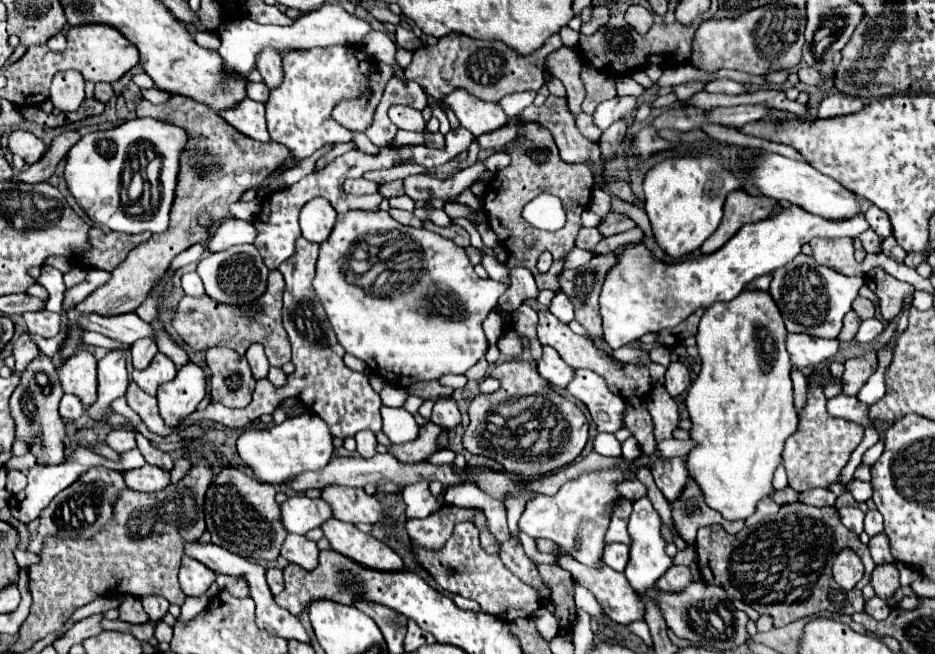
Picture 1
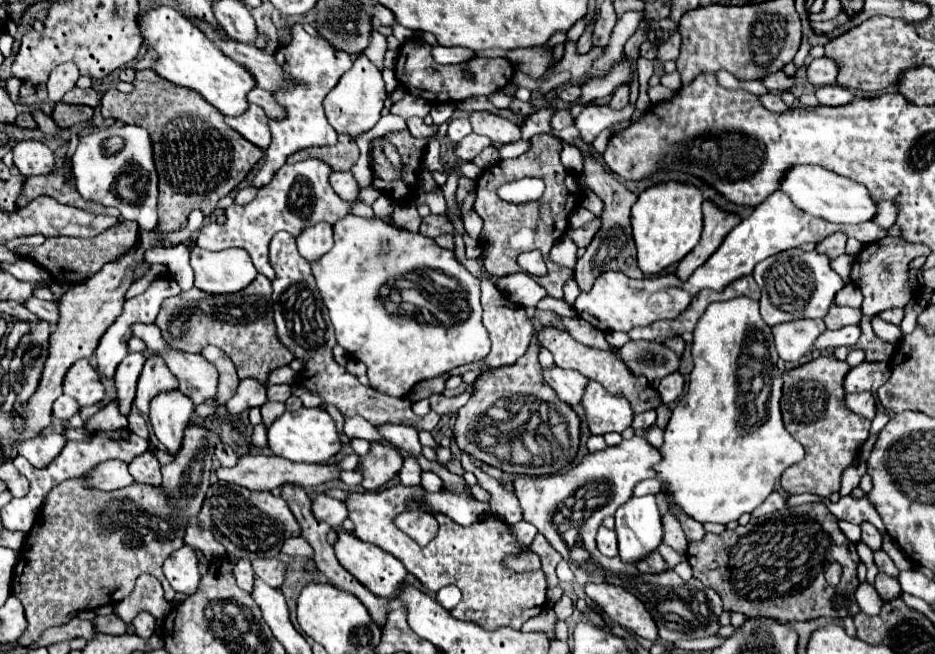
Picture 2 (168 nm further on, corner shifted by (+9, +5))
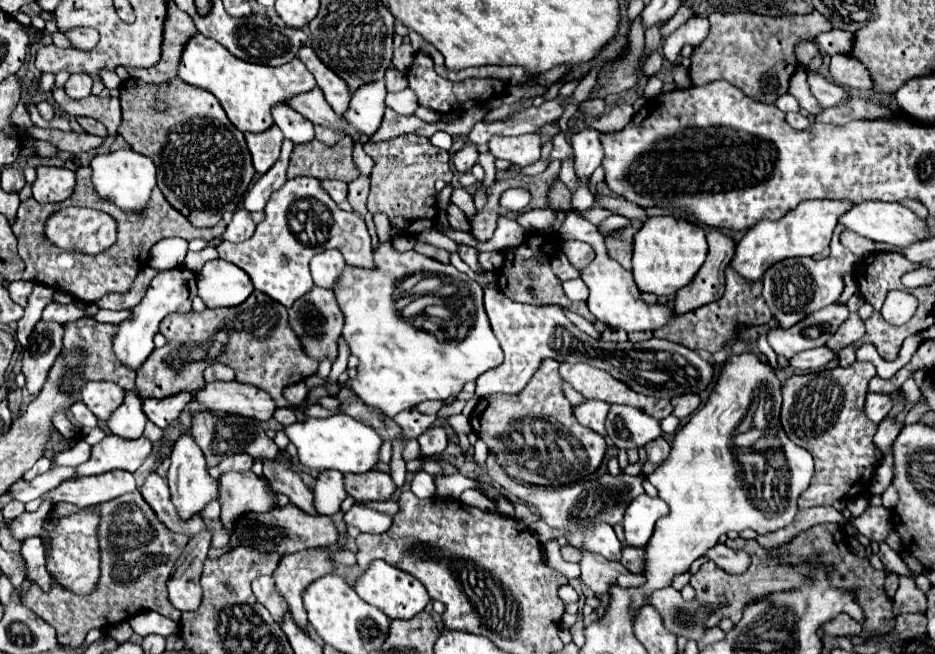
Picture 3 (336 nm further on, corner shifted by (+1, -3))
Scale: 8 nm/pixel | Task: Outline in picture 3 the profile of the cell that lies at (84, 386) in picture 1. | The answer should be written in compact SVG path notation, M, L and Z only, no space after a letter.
M87 382L81 388L81 400L99 420L107 420L123 404L125 390L111 382Z

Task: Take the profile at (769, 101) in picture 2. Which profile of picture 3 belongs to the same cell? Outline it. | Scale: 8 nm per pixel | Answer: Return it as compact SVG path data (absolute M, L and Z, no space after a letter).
M789 112L787 114L787 122L789 122L789 126L793 126L793 128L797 128L797 130L807 130L811 124L809 124L809 118L807 116L803 116L801 112Z

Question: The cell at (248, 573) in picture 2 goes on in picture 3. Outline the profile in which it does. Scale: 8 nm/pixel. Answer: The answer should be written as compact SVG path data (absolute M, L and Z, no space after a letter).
M261 576L253 580L253 594L255 598L271 612L273 620L277 624L283 622L283 616L289 612L289 606L285 604L285 598L277 592L275 580L271 576Z

